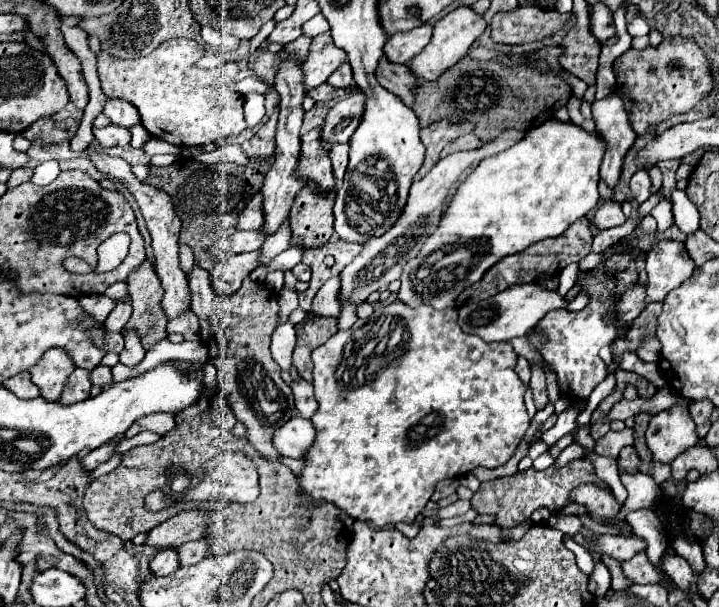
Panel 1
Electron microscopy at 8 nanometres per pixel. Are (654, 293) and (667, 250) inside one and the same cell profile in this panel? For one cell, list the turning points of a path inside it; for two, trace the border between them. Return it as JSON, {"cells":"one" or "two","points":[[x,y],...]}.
{"cells":"one","points":[[662,272]]}

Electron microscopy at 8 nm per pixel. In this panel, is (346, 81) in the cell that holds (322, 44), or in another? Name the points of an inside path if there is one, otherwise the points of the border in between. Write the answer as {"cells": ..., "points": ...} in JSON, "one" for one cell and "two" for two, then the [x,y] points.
{"cells":"two","points":[[328,80],[328,77],[342,63],[347,62]]}

